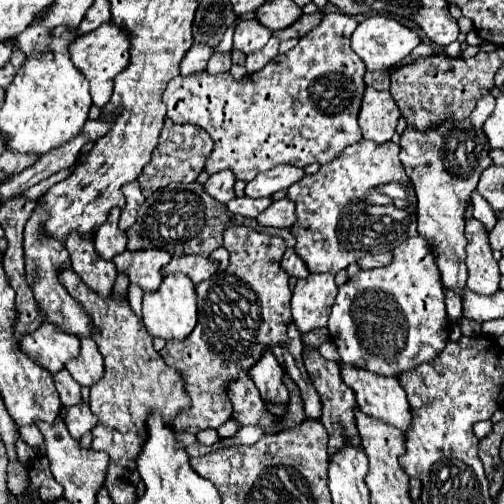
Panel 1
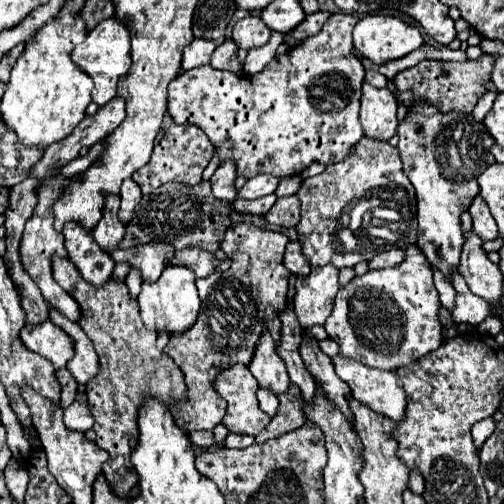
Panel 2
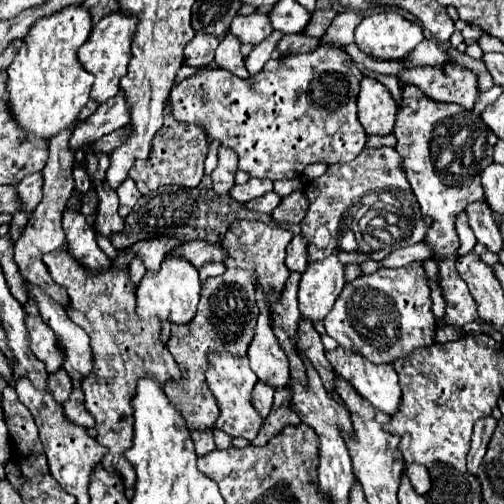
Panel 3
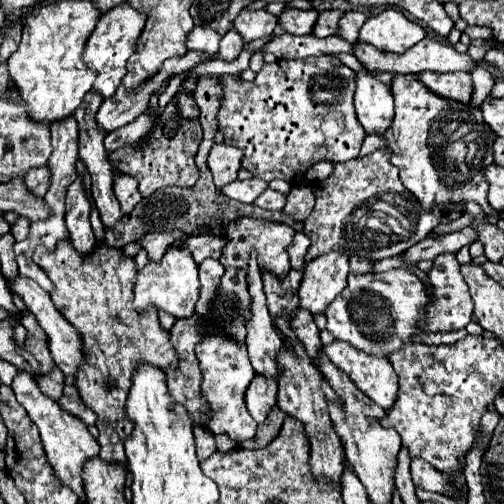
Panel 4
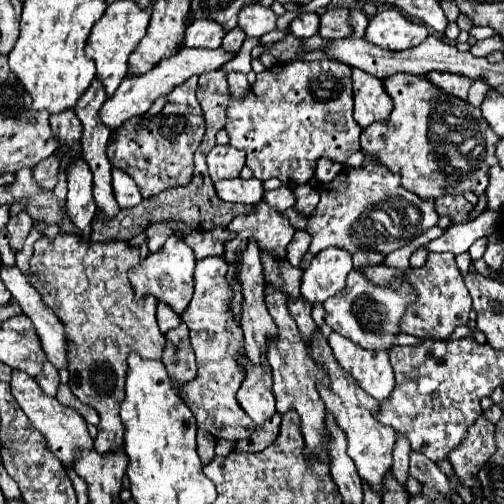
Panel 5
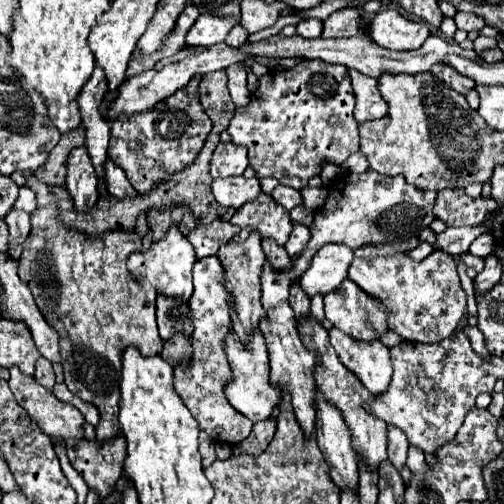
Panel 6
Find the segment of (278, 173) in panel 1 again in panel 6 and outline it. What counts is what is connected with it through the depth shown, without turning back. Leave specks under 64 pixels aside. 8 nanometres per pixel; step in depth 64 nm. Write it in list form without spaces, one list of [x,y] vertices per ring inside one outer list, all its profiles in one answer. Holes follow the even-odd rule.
[[[244,176],[220,178],[212,182],[212,194],[218,204],[240,208],[246,202],[252,202],[260,196],[260,182],[256,178],[246,180]]]

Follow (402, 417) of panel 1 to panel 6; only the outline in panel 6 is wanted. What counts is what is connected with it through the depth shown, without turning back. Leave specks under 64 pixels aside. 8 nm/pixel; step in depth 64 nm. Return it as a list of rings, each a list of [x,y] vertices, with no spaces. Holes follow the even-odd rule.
[[[332,328],[330,330],[330,344],[338,352],[338,358],[356,378],[370,390],[372,396],[380,396],[380,392],[388,390],[392,380],[392,364],[388,348],[378,342],[358,342],[344,332]]]

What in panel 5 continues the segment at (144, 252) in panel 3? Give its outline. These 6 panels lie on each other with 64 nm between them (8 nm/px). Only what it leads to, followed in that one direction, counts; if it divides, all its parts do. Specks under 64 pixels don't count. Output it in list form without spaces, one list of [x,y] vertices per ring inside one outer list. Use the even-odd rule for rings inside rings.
[[[152,224],[152,226],[148,226],[146,228],[146,240],[148,240],[148,250],[150,252],[158,252],[162,246],[164,246],[164,242],[168,240],[168,234],[174,234],[176,230],[172,228],[172,226],[168,226],[168,224]]]

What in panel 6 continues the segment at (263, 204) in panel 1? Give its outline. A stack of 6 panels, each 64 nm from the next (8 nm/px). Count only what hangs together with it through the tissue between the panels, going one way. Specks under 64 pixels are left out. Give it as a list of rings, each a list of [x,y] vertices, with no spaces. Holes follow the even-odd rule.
[[[278,184],[270,196],[276,200],[276,204],[284,206],[286,210],[292,210],[294,206],[300,206],[300,204],[302,204],[300,192],[294,190],[294,188],[288,188],[288,186],[284,186],[284,184]]]

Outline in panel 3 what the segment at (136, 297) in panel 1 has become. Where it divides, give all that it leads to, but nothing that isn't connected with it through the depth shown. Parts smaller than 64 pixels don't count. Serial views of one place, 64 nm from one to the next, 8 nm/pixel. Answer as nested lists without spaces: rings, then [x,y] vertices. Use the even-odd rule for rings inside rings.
[[[134,258],[132,264],[130,264],[130,280],[132,280],[132,284],[136,288],[138,288],[138,284],[140,284],[140,280],[142,280],[144,274],[146,274],[146,268],[142,266],[142,260],[140,258]]]

